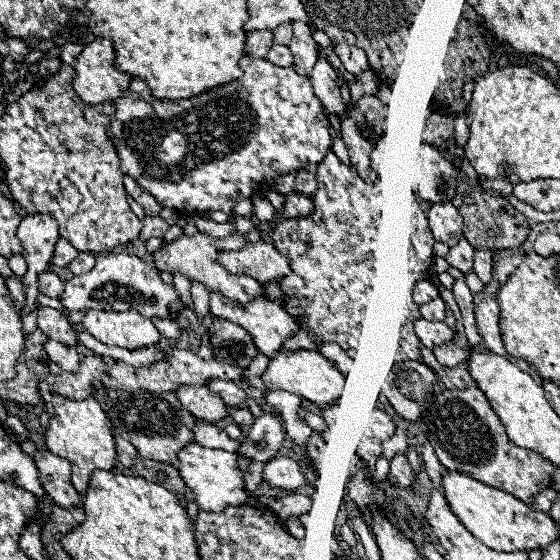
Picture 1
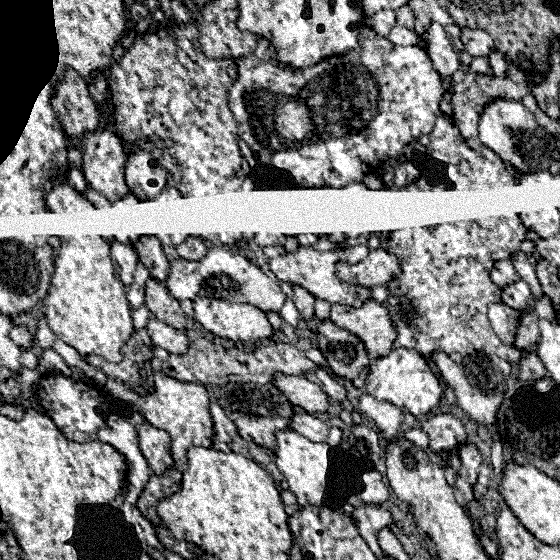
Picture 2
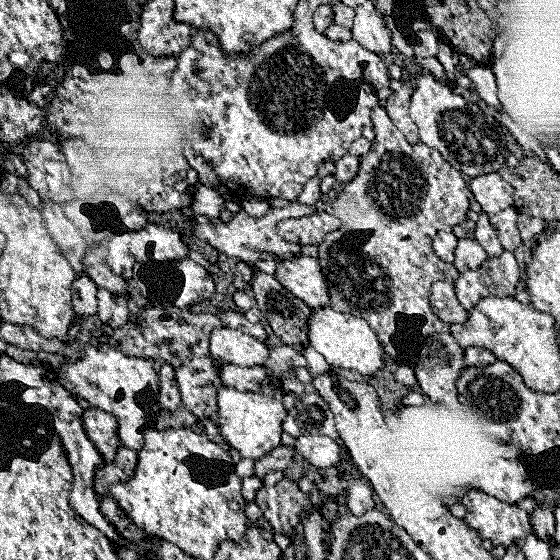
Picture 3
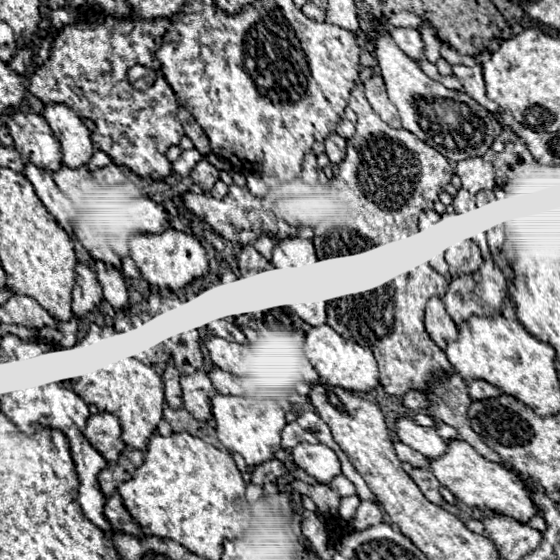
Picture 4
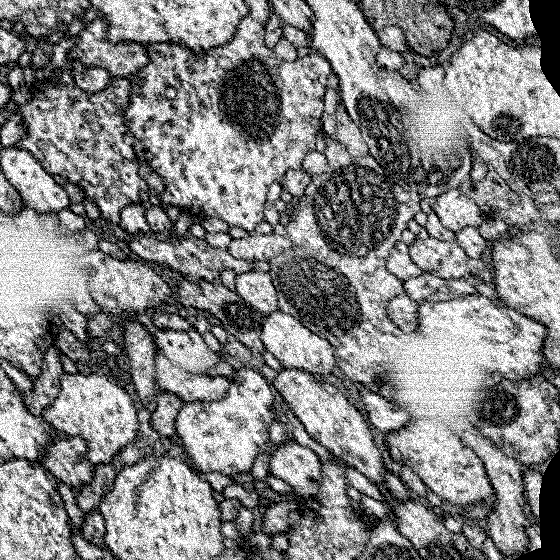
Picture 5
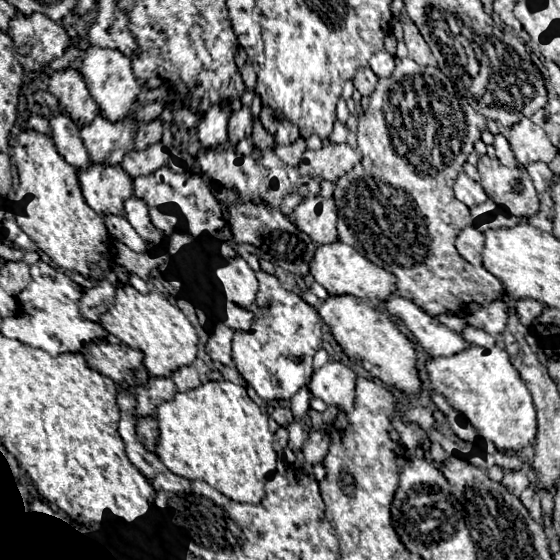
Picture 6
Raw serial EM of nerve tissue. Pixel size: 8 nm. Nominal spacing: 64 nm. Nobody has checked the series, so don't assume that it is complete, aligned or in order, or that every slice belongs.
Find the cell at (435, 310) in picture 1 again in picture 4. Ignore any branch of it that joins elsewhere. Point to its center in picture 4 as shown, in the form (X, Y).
(460, 255)

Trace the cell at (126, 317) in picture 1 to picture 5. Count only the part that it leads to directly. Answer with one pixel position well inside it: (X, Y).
(124, 287)

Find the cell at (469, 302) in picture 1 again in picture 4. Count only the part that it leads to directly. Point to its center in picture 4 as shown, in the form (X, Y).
(463, 203)

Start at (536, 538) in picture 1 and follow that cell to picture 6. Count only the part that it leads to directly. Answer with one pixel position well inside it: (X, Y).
(480, 381)

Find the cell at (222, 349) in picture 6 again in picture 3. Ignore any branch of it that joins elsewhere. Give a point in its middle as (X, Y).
(199, 381)

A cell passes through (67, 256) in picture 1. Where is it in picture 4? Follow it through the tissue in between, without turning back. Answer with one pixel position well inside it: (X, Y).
(112, 175)

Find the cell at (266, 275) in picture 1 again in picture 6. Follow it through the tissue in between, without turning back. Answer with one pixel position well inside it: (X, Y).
(330, 163)

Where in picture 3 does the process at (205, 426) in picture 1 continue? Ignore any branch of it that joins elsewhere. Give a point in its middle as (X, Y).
(249, 379)

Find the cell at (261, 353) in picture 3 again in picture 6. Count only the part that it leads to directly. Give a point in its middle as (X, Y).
(231, 277)

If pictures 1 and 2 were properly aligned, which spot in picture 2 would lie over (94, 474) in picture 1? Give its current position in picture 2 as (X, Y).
(196, 450)

